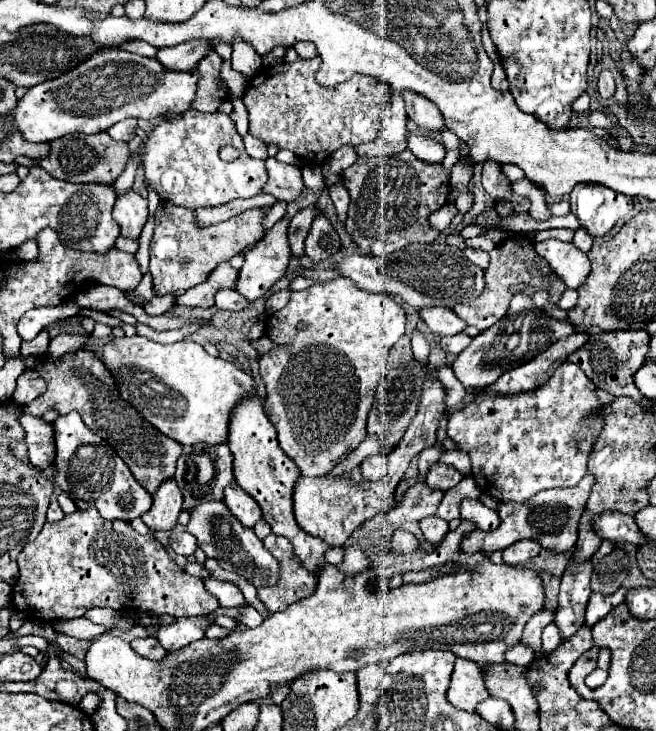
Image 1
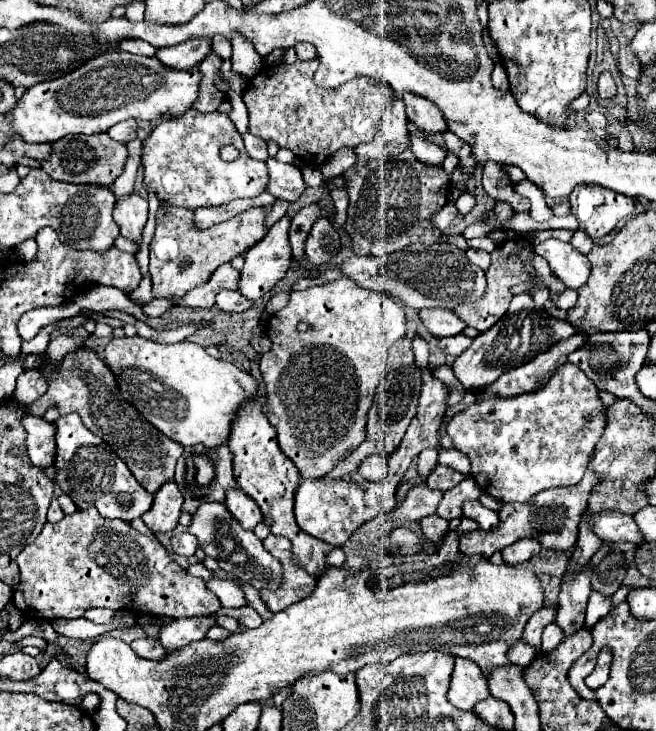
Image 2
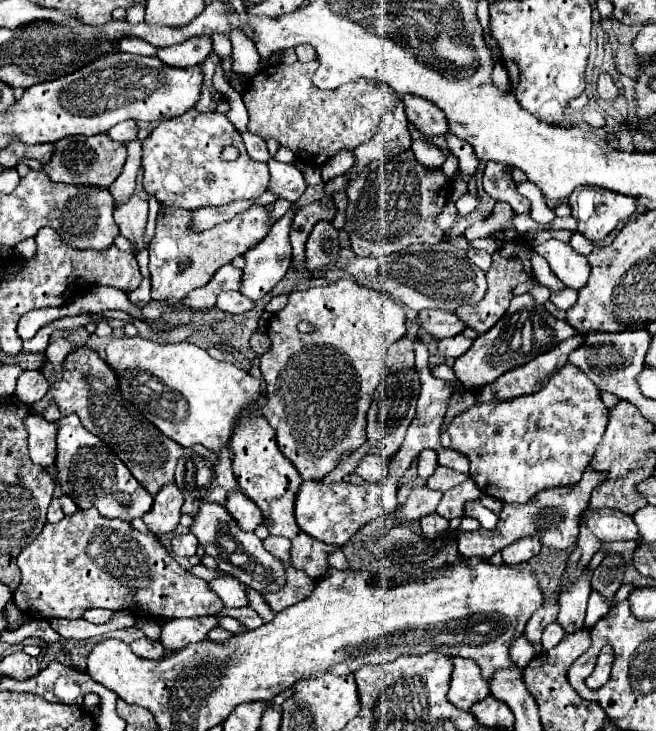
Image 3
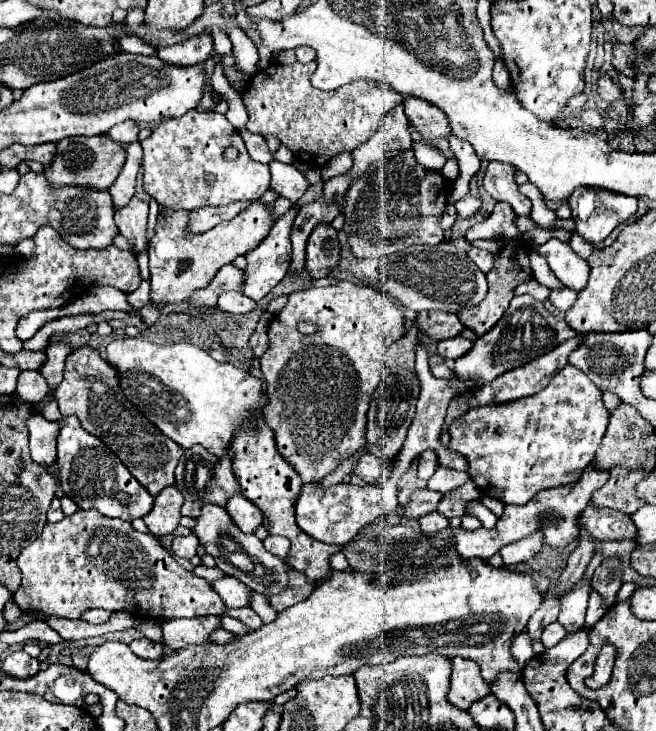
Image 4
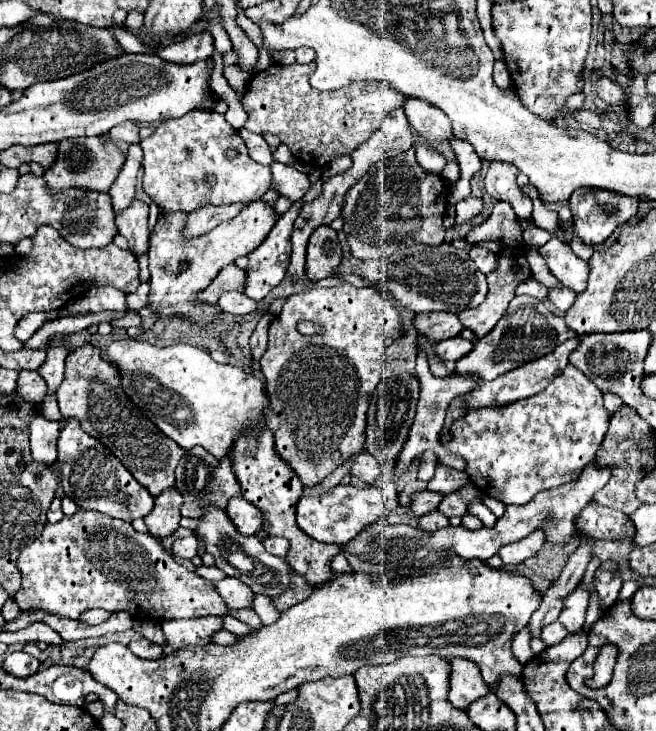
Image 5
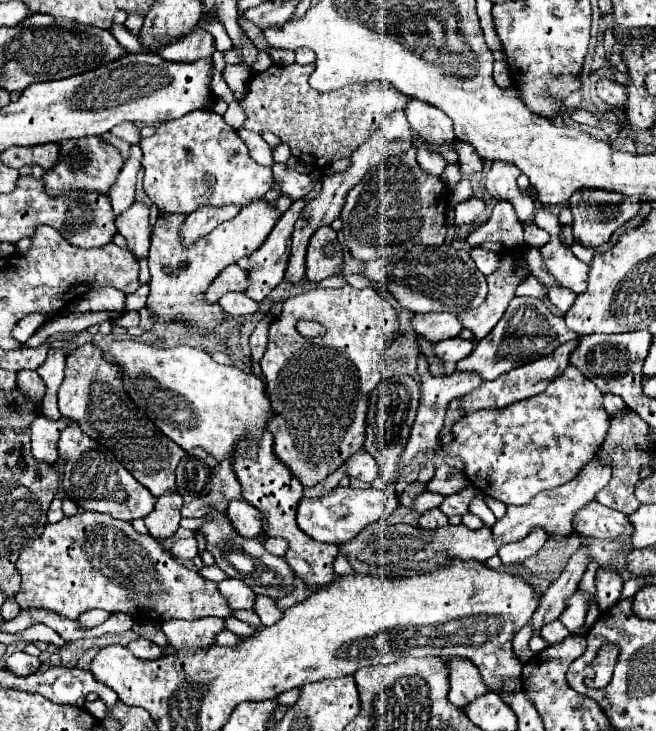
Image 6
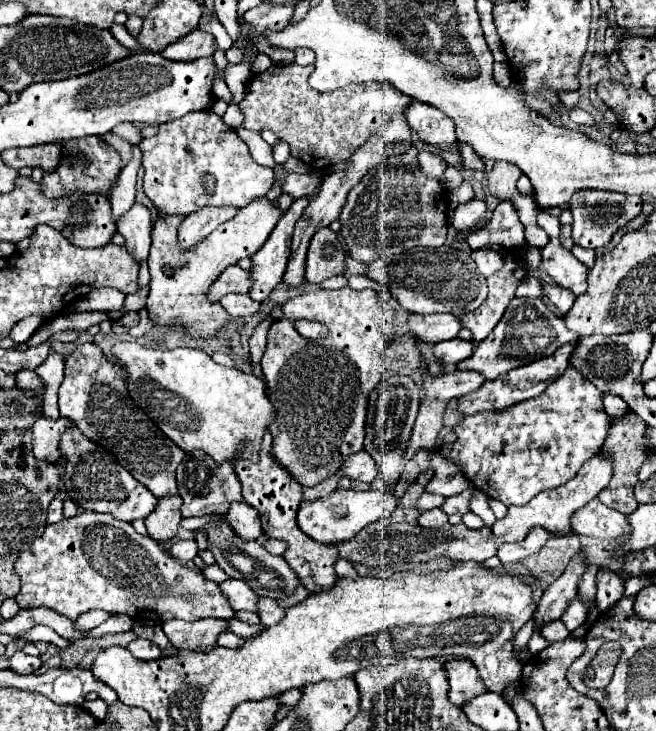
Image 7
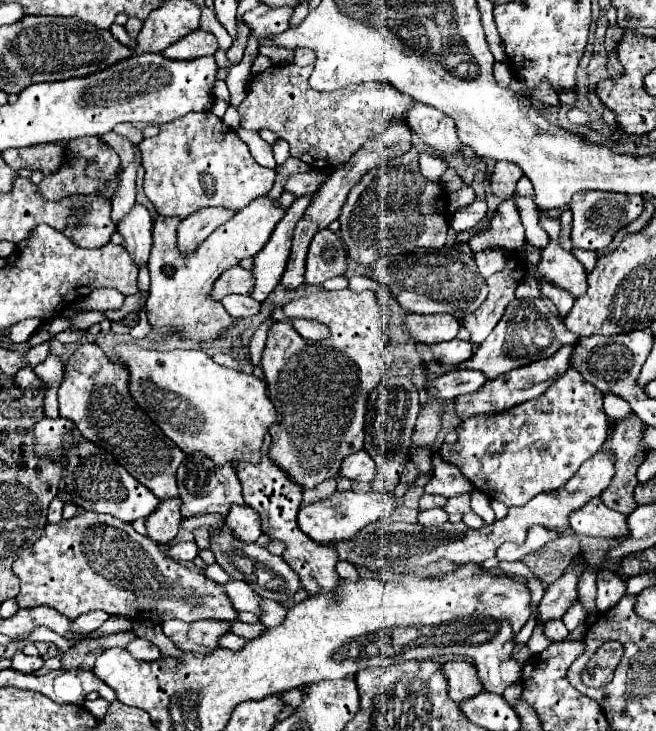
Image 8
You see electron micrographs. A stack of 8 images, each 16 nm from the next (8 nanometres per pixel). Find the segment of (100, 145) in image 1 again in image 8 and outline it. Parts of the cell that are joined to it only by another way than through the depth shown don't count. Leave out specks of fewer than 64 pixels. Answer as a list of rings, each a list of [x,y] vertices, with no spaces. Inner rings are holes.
[[[96,136],[66,142],[64,158],[62,160],[64,160],[62,166],[54,174],[44,176],[44,180],[40,182],[40,194],[44,198],[48,198],[48,200],[60,200],[60,198],[70,196],[70,194],[102,192],[102,190],[108,188],[110,180],[114,180],[118,170],[122,168],[120,156],[114,152],[114,148],[108,146],[106,142],[102,142]]]

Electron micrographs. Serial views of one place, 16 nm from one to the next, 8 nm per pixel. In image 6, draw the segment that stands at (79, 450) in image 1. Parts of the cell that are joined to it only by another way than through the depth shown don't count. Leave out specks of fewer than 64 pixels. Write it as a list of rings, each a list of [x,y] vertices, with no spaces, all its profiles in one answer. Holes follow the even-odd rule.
[[[68,420],[58,440],[58,464],[62,466],[62,486],[66,496],[84,510],[96,510],[132,522],[152,512],[156,498],[138,484],[138,480],[104,448],[98,440],[86,436],[76,420]]]

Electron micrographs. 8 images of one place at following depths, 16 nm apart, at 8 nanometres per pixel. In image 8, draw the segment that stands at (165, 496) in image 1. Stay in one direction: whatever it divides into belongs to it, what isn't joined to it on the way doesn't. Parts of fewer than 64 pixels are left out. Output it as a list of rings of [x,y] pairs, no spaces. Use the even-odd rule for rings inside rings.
[[[164,498],[164,500],[160,500],[156,510],[146,518],[148,536],[152,540],[156,540],[158,544],[166,544],[176,536],[180,520],[182,520],[180,506],[182,506],[180,498]]]

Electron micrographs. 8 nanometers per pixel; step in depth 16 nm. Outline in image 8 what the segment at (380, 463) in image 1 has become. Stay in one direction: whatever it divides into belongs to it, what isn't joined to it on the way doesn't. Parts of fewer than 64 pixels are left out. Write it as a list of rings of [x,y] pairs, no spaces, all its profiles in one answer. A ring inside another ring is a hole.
[[[360,450],[354,452],[352,456],[346,456],[342,462],[340,472],[348,478],[348,480],[360,480],[360,482],[372,482],[376,478],[376,462],[372,460],[372,456],[368,456],[368,452]]]

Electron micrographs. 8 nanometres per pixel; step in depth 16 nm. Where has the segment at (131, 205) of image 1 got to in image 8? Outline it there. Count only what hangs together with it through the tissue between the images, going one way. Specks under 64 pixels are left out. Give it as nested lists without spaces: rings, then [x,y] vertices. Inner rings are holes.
[[[142,204],[134,208],[118,222],[118,232],[124,236],[124,246],[138,266],[148,262],[148,252],[152,248],[152,220],[150,212]]]

